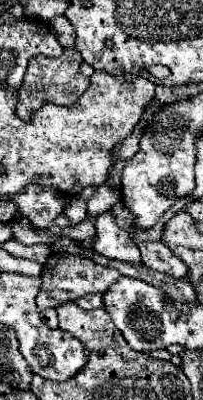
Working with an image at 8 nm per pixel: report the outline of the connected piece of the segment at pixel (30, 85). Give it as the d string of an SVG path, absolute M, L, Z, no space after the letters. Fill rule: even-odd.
M65 49L63 55L57 59L49 59L45 55L31 57L23 83L17 91L17 115L21 115L21 119L31 121L31 115L37 109L41 109L45 103L73 105L89 87L89 79L79 73L81 63L83 59L81 59L81 53L77 53L77 49Z

